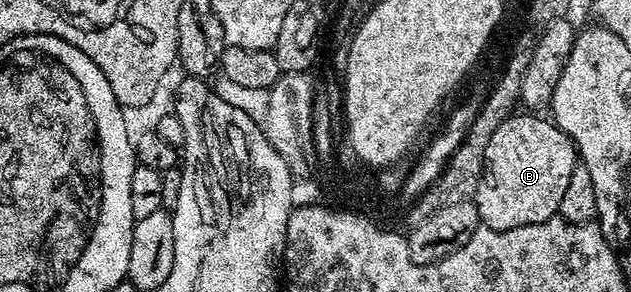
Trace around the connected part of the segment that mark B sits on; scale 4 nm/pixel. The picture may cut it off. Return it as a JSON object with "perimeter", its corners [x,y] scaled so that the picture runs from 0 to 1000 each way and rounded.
{"perimeter":[[[813,390],[805,401],[805,411],[796,418],[789,445],[783,452],[783,466],[777,473],[775,500],[769,507],[769,541],[765,568],[765,603],[761,613],[761,630],[756,637],[753,692],[761,740],[761,760],[765,777],[781,781],[791,795],[800,795],[802,788],[815,788],[821,774],[840,774],[842,767],[857,767],[867,753],[876,750],[883,736],[886,705],[889,702],[891,664],[897,658],[897,637],[902,634],[903,603],[910,586],[913,562],[916,558],[916,524],[913,497],[906,490],[906,476],[900,469],[892,445],[881,435],[880,421],[873,408],[864,404],[856,390],[830,390],[837,397],[823,397],[823,390]]]}

